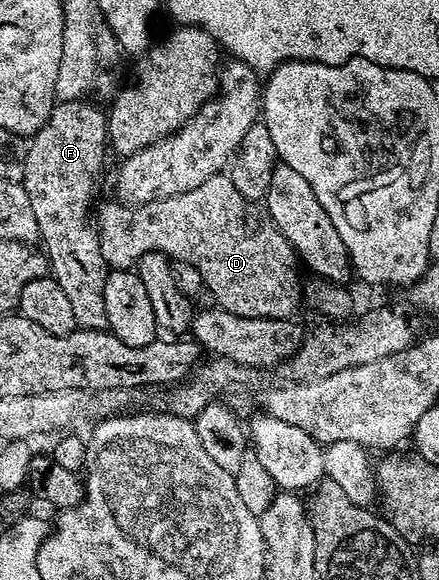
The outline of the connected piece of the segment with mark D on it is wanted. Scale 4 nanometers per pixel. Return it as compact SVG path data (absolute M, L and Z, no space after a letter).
M229 175L213 176L208 178L208 182L200 182L196 190L147 204L131 207L121 202L113 203L99 203L96 208L100 250L107 269L130 270L145 252L163 252L171 261L179 260L188 262L188 266L196 266L196 270L200 270L203 289L214 295L213 303L225 312L244 318L289 320L295 315L293 312L297 310L298 303L301 300L303 303L304 284L302 288L302 280L298 277L300 259L293 246L257 203L246 200L236 190Z

